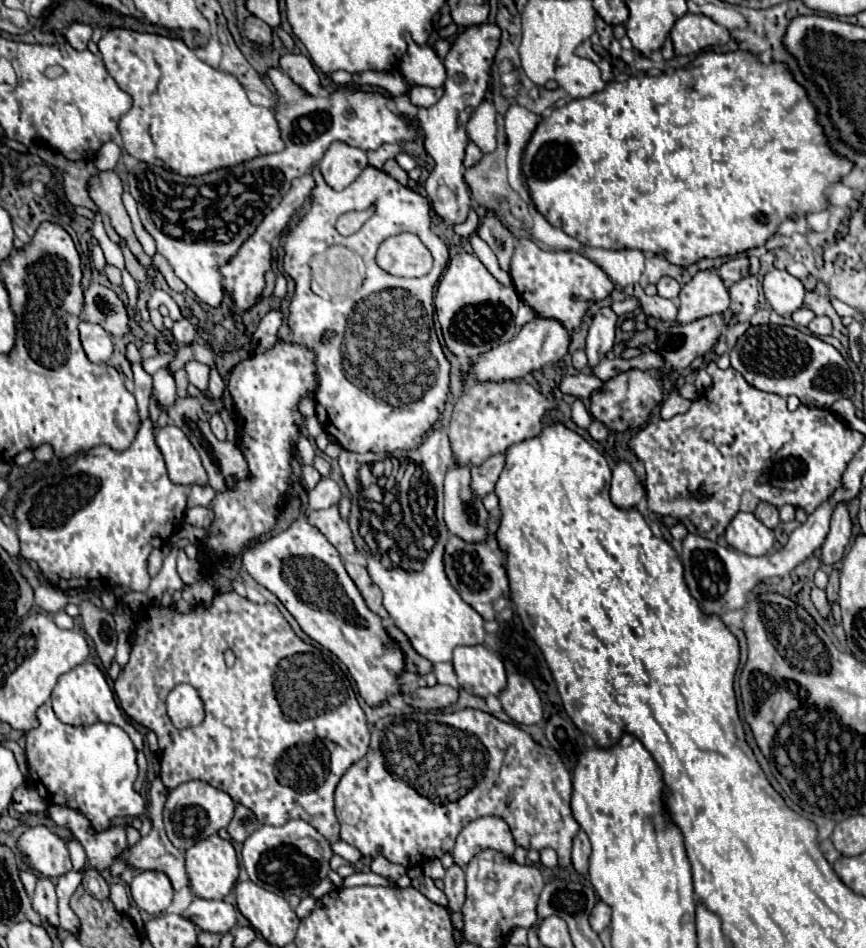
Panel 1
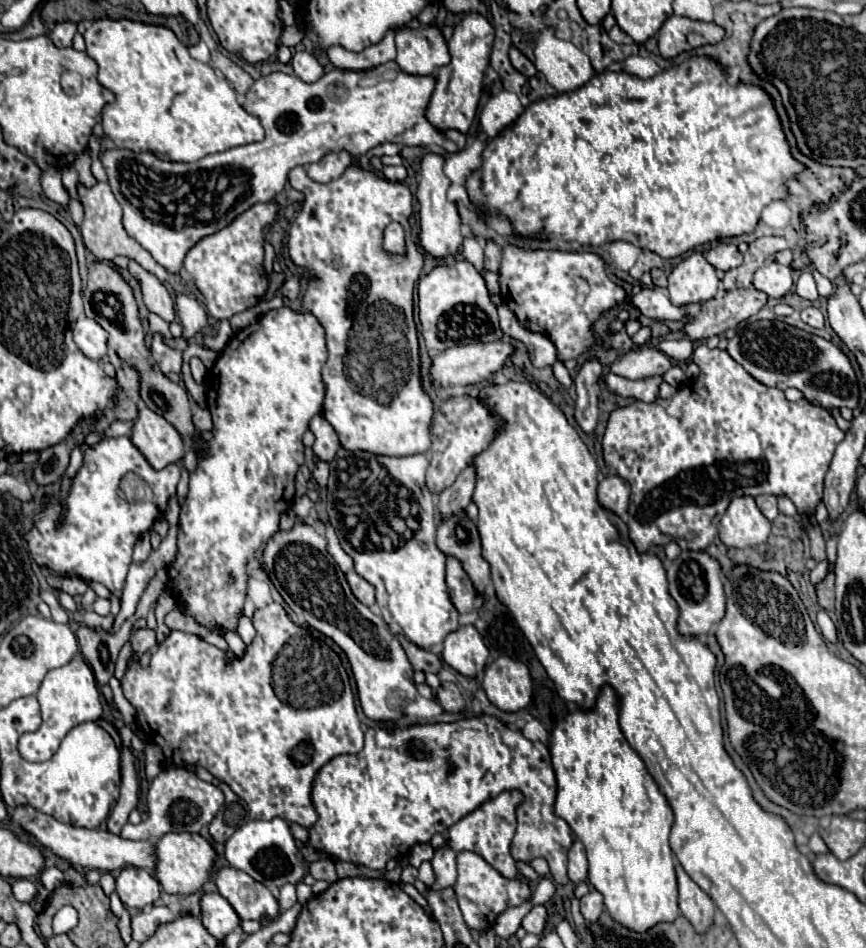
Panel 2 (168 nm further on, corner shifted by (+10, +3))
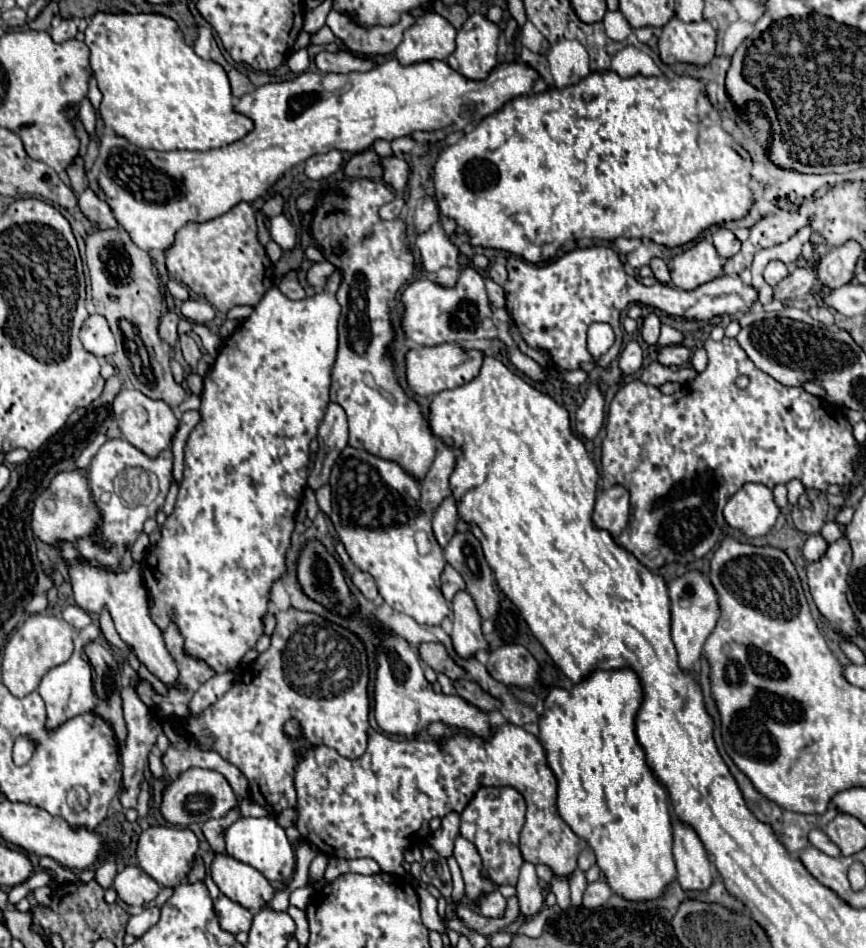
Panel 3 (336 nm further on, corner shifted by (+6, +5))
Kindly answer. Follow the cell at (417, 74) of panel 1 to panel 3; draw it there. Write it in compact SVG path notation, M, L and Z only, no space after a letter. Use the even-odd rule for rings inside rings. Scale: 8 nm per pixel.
M426 13L416 17L404 31L402 43L396 47L396 59L402 65L412 65L430 59L448 59L454 51L456 29L448 19L438 13Z

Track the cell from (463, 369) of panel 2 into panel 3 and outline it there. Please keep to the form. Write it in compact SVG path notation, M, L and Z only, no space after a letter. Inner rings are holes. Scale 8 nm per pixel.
M450 343L434 347L414 347L406 353L406 383L416 395L430 397L444 389L454 389L472 381L478 375L480 365L482 365L482 351L478 349L462 349Z

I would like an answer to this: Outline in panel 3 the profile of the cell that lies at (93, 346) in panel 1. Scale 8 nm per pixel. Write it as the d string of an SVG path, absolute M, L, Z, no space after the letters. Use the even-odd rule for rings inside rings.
M90 315L86 319L80 331L80 339L82 339L84 349L96 357L108 357L116 351L114 335L102 315Z

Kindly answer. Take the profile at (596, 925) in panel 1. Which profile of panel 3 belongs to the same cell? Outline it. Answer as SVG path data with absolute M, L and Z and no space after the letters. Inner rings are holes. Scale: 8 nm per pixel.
M598 879L594 883L590 883L584 891L584 901L582 905L588 907L588 909L594 909L594 907L602 907L612 895L612 889L610 885L604 881L604 879Z

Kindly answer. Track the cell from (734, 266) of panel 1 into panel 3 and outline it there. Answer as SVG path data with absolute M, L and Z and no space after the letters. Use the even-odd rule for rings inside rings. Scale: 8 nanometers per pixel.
M718 227L714 233L712 233L712 243L716 247L716 251L722 255L722 257L732 257L740 251L740 241L736 239L736 235L732 231L728 231L726 227Z

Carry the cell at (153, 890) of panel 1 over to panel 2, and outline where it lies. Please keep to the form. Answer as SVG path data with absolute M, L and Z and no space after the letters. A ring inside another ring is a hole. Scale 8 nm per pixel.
M126 867L116 879L116 893L130 909L142 909L160 897L160 885L146 869Z

